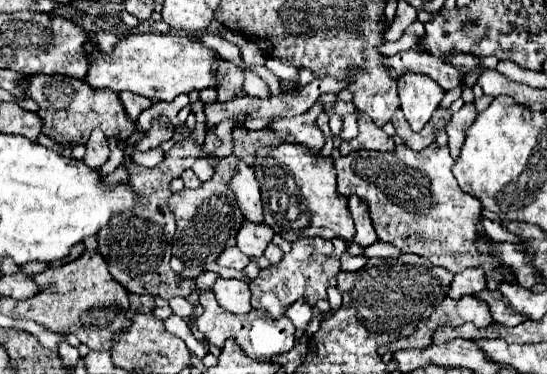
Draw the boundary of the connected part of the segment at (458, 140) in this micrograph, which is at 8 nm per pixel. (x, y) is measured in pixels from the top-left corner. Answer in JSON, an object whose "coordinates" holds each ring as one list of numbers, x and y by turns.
{"coordinates":[[464,104,462,110,458,110,456,114,450,116,450,122,446,124,446,134,448,134,448,148,450,148,450,154,454,160,460,156,460,148,464,144,464,134,474,120,476,120,474,104]]}

